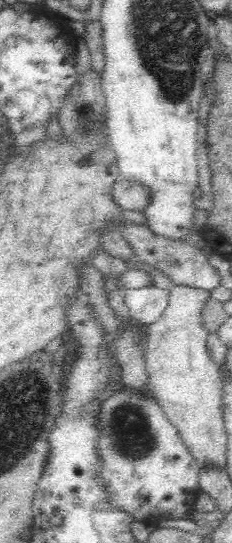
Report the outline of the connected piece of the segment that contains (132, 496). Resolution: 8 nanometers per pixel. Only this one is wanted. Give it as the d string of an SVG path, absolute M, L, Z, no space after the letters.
M134 390L113 392L98 404L95 412L97 467L93 480L101 484L106 505L125 513L133 521L153 522L158 525L164 518L187 518L194 511L198 497L200 468L186 450L176 428L168 421L159 403L149 394Z

